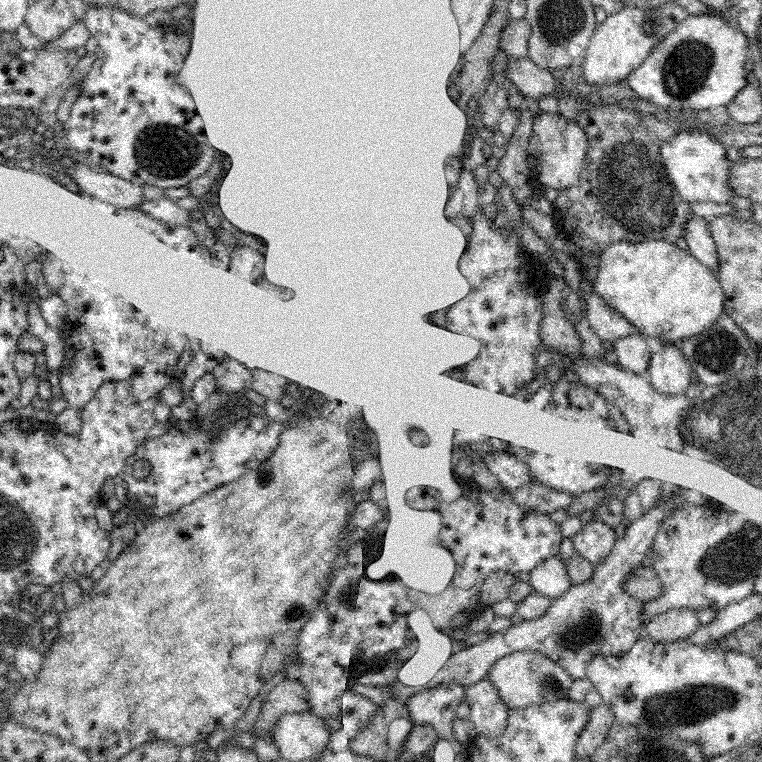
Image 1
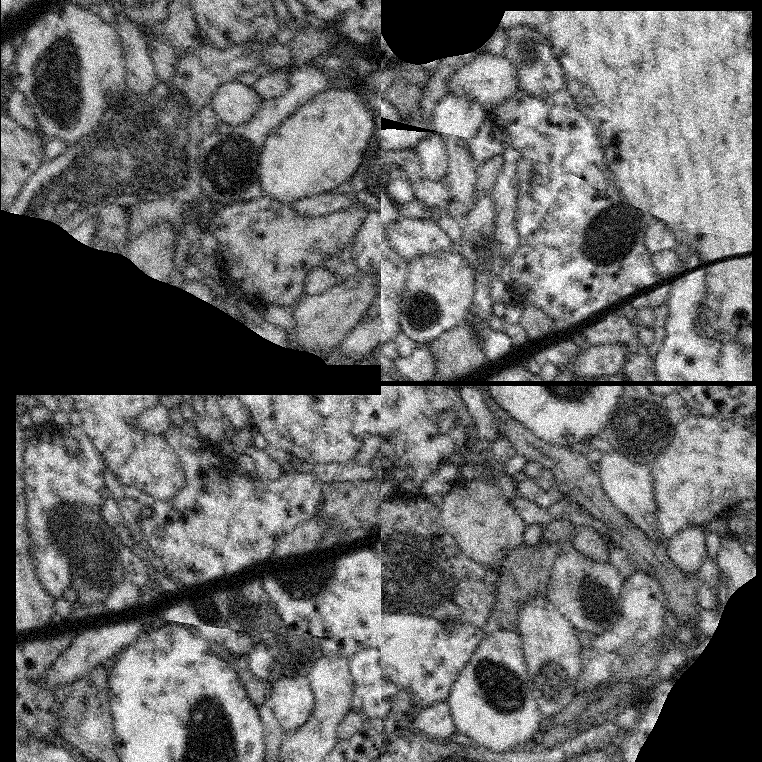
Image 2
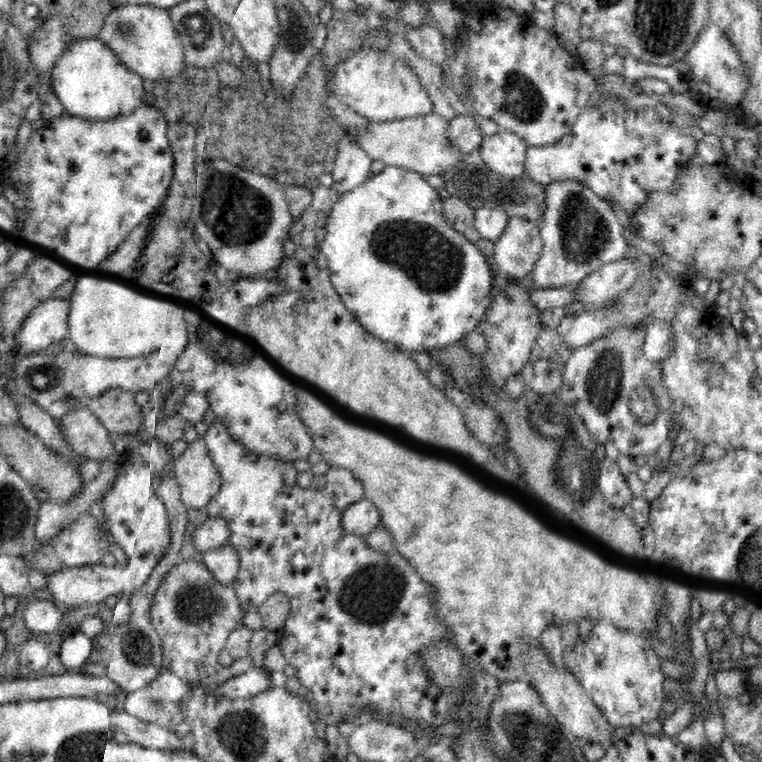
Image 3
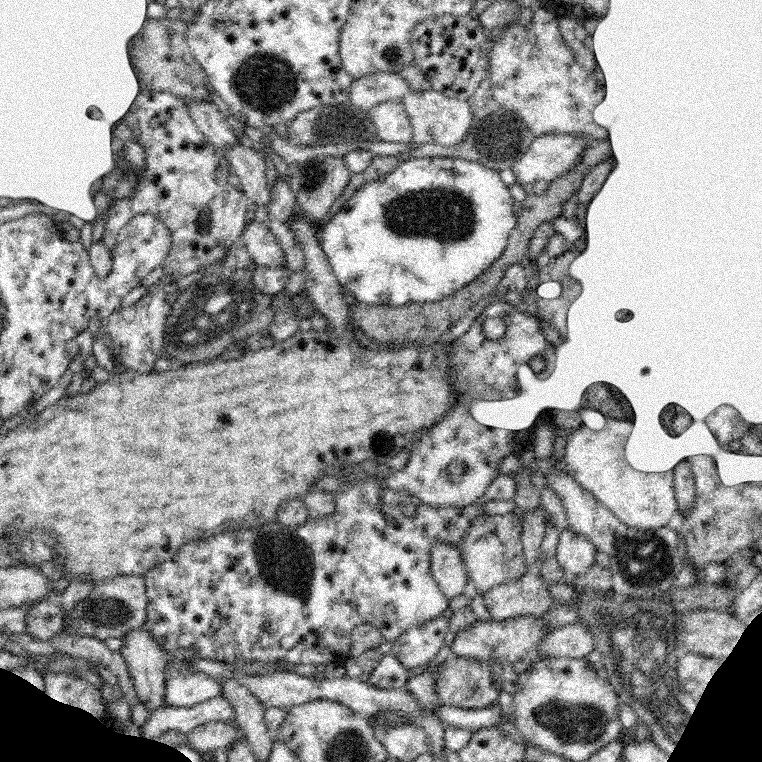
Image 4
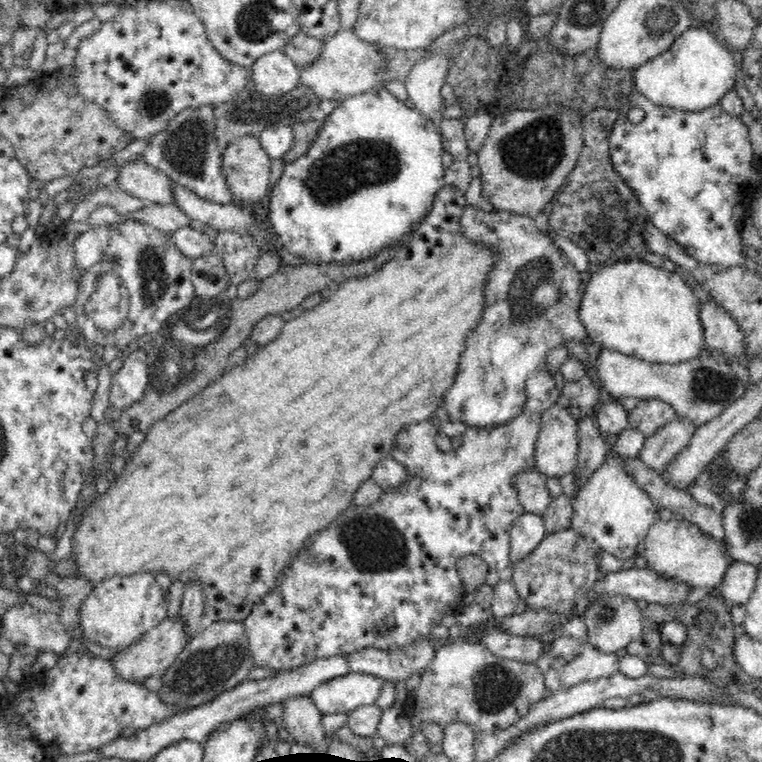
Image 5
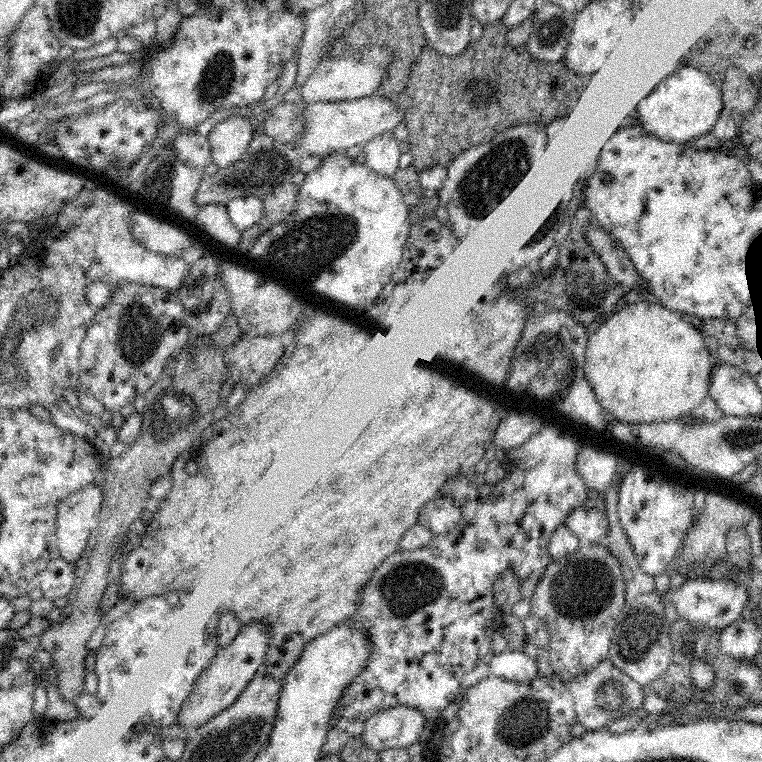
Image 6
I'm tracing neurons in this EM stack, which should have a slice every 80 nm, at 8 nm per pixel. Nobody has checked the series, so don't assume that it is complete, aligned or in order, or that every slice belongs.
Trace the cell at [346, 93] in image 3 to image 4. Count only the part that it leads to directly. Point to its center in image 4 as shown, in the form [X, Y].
[534, 76]

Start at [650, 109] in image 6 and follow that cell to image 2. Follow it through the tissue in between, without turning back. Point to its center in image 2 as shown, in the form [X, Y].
[491, 704]

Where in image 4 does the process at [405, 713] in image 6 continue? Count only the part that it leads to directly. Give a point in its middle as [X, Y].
[186, 688]

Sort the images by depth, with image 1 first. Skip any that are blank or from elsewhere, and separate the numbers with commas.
1, 2, 4, 5, 3, 6

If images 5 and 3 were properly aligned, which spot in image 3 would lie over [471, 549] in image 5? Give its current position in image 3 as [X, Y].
[276, 592]

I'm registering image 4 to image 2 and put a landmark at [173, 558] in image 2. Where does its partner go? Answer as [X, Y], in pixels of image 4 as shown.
[220, 231]

